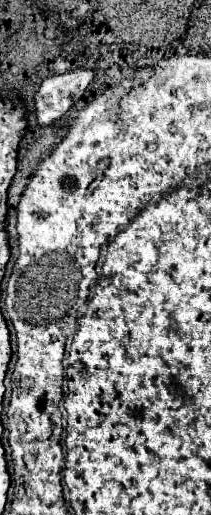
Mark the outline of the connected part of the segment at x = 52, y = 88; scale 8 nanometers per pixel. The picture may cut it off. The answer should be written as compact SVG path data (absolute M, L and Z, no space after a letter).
M87 68L45 78L39 92L35 94L35 106L37 106L37 118L39 118L37 122L51 124L59 120L85 94L93 78L95 78L95 72Z

